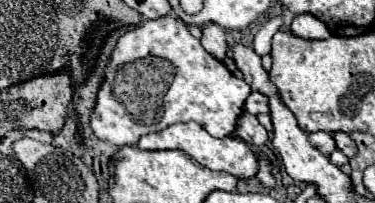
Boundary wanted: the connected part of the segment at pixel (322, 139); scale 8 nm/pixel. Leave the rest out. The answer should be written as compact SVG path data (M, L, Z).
M316 131L316 133L310 133L310 143L318 149L318 151L322 151L326 157L334 151L334 147L336 147L336 143L334 143L334 139L332 139L332 135L330 133L324 133L324 131Z

